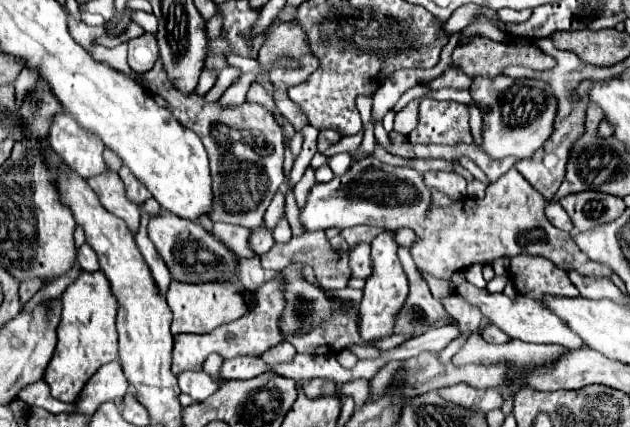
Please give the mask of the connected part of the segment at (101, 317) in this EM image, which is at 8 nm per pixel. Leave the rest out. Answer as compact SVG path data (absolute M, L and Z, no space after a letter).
M81 270L75 282L69 284L63 292L61 304L63 312L57 326L57 348L53 360L45 370L45 382L51 386L53 398L63 402L75 402L77 394L81 392L85 382L97 372L97 368L117 358L115 316L119 300L113 294L103 270Z

